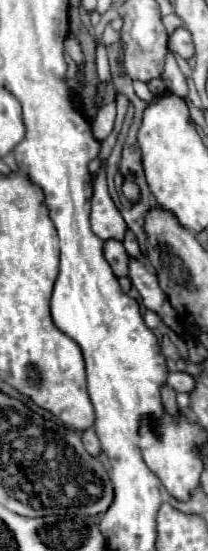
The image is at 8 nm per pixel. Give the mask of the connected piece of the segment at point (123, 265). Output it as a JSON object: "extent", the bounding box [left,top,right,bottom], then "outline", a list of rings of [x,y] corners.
{"extent":[103,240,129,278],"outline":[[[105,240],[103,242],[103,256],[109,262],[109,266],[117,278],[127,276],[129,256],[127,256],[127,250],[123,248],[123,244],[119,240]]]}

